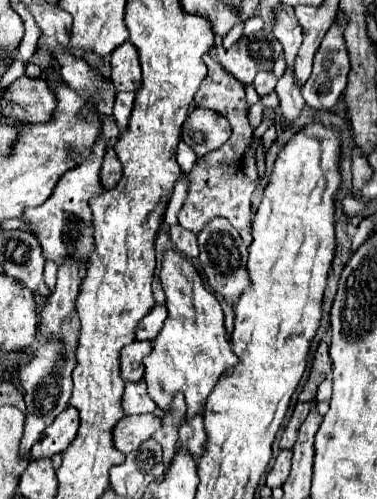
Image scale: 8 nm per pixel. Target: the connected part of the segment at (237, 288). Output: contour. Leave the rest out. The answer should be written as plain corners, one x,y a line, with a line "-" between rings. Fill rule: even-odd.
224,217
208,221
208,225
198,233
198,245
200,245
200,265
204,267
210,287
218,295
222,295
230,305
234,305
242,295
242,291
248,287
248,273
246,273
248,247
242,243
238,231

